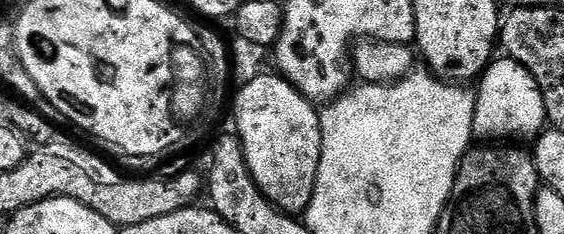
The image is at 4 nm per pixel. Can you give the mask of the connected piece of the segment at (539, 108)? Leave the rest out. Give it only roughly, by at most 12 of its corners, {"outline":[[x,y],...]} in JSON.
{"outline":[[500,57],[479,76],[472,134],[535,140],[538,81]]}

